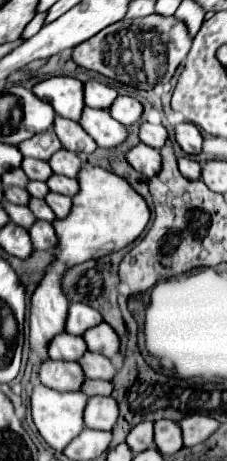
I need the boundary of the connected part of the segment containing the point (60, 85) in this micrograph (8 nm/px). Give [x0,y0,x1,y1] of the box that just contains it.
[34,76,84,120]

